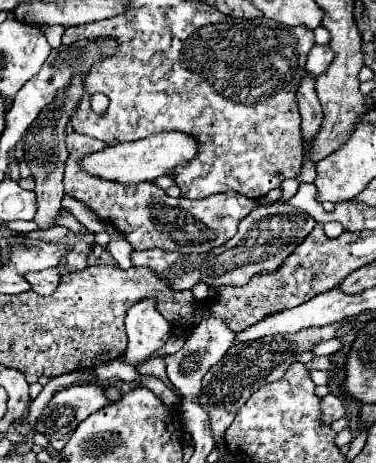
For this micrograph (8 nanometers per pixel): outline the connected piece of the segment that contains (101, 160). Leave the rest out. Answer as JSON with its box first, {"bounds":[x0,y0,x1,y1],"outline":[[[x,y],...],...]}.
{"bounds":[81,131,201,185],"outline":[[[167,131],[167,133],[149,135],[141,141],[131,141],[131,143],[119,143],[119,145],[113,145],[113,147],[105,147],[99,153],[87,155],[81,161],[81,167],[85,171],[89,171],[91,175],[101,177],[101,179],[133,185],[133,183],[141,183],[141,181],[155,181],[157,177],[165,175],[167,171],[175,169],[177,165],[187,163],[189,159],[195,159],[197,149],[201,149],[201,145],[197,143],[197,139],[193,139],[193,135],[185,135],[181,131],[177,131],[177,133]]]}

